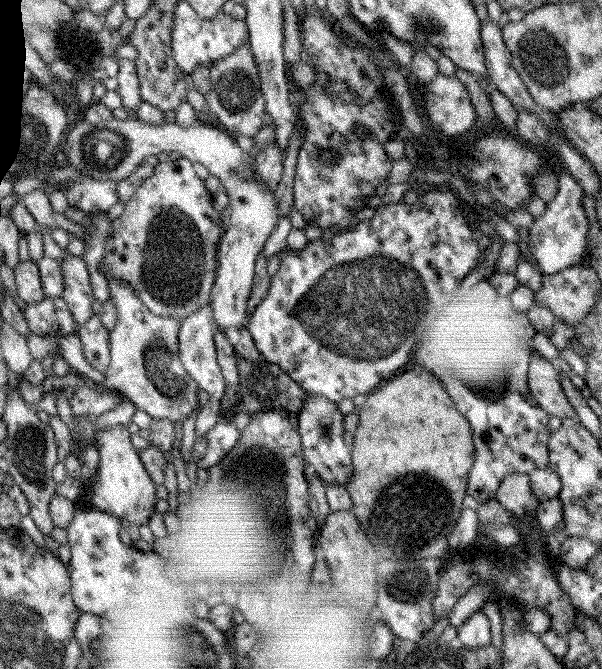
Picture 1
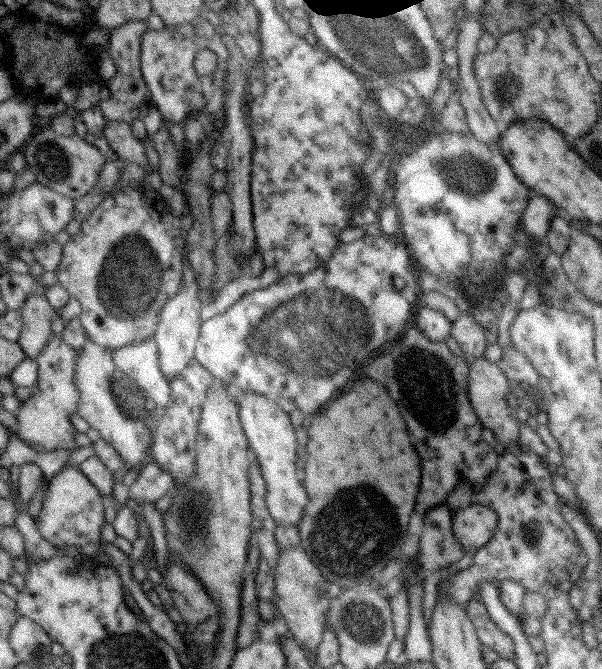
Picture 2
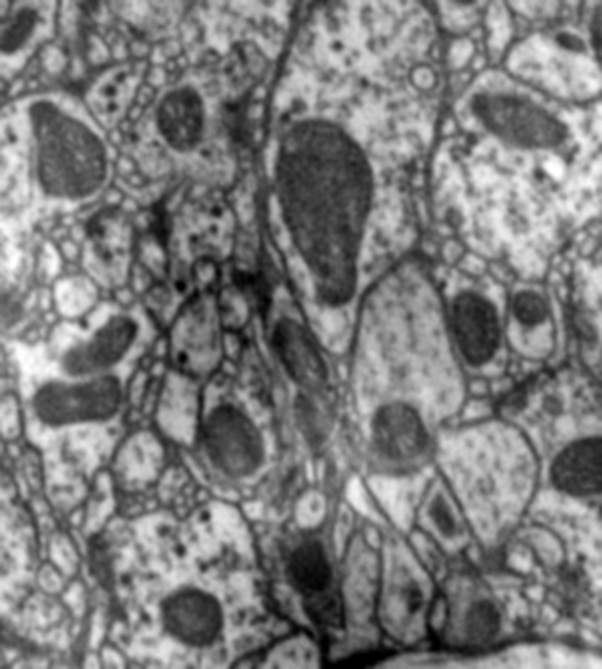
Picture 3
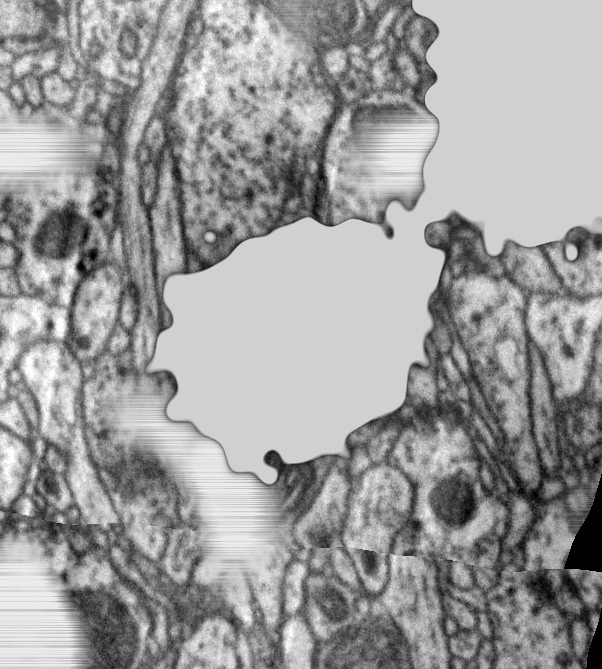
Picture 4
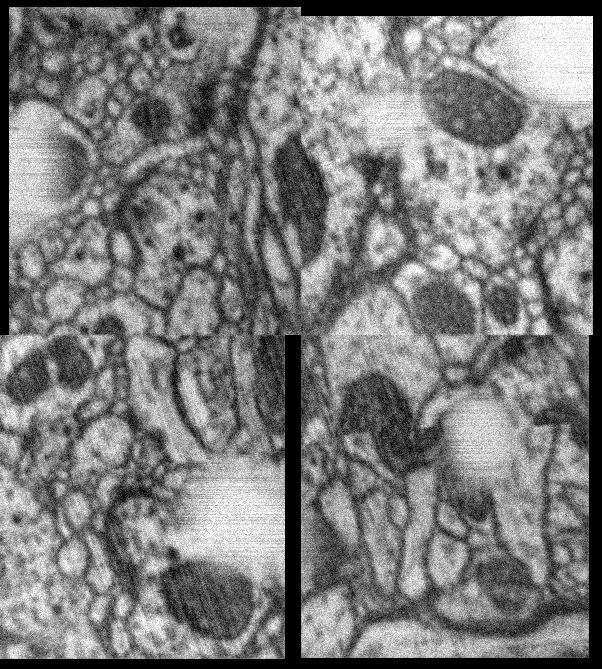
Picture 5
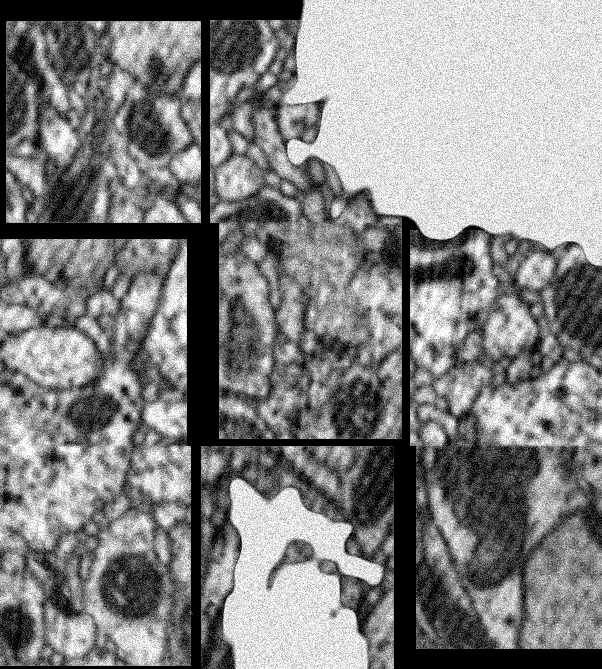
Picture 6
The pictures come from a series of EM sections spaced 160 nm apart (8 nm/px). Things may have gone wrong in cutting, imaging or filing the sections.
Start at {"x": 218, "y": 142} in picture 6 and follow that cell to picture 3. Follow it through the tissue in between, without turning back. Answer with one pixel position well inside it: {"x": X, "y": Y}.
{"x": 50, "y": 265}

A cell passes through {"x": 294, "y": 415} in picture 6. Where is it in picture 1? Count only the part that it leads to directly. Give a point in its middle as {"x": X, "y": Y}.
{"x": 162, "y": 82}

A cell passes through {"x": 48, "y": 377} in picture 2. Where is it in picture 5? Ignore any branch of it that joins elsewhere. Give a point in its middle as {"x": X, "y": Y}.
{"x": 47, "y": 370}

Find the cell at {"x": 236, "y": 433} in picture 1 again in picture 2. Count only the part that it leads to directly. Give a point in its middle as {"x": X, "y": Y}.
{"x": 152, "y": 483}

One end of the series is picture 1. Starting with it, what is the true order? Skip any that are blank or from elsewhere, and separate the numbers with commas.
1, 2, 4, 5, 3, 6

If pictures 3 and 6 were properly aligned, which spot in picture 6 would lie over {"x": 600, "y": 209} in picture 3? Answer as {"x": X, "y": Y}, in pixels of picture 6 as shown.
{"x": 109, "y": 483}

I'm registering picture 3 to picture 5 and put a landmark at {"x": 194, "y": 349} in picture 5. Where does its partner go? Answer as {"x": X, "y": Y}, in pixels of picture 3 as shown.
{"x": 217, "y": 364}

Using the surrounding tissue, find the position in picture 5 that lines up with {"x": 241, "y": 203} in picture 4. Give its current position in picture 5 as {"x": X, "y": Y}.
{"x": 313, "y": 183}

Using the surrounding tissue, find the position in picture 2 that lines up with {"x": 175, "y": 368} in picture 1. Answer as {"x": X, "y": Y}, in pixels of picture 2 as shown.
{"x": 118, "y": 382}

